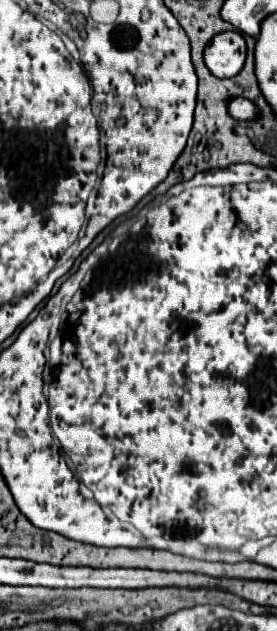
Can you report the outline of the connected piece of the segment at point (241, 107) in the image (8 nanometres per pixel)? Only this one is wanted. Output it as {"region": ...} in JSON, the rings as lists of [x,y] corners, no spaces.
{"region":[[[239,97],[239,99],[231,101],[231,115],[239,121],[255,121],[255,119],[259,119],[259,109],[255,107],[253,101]]]}

